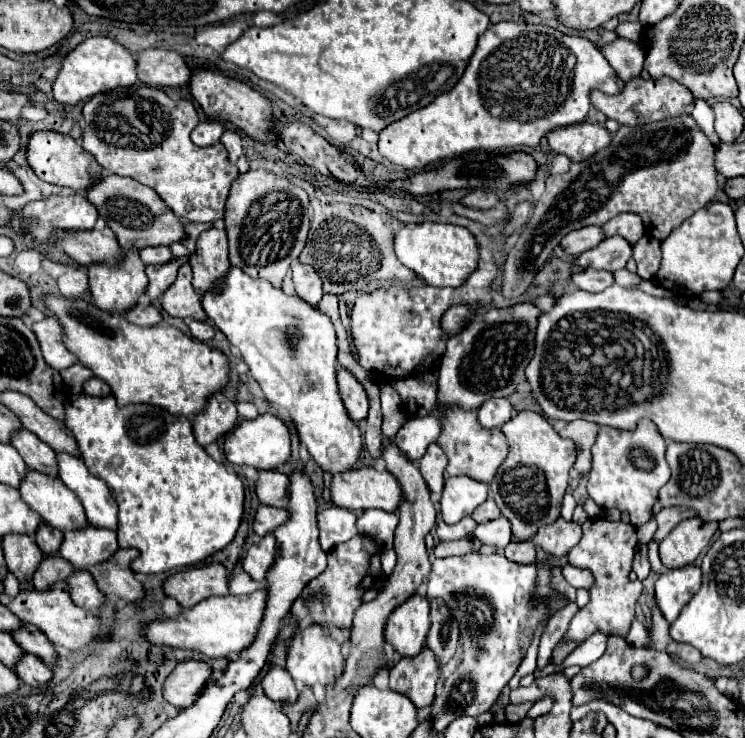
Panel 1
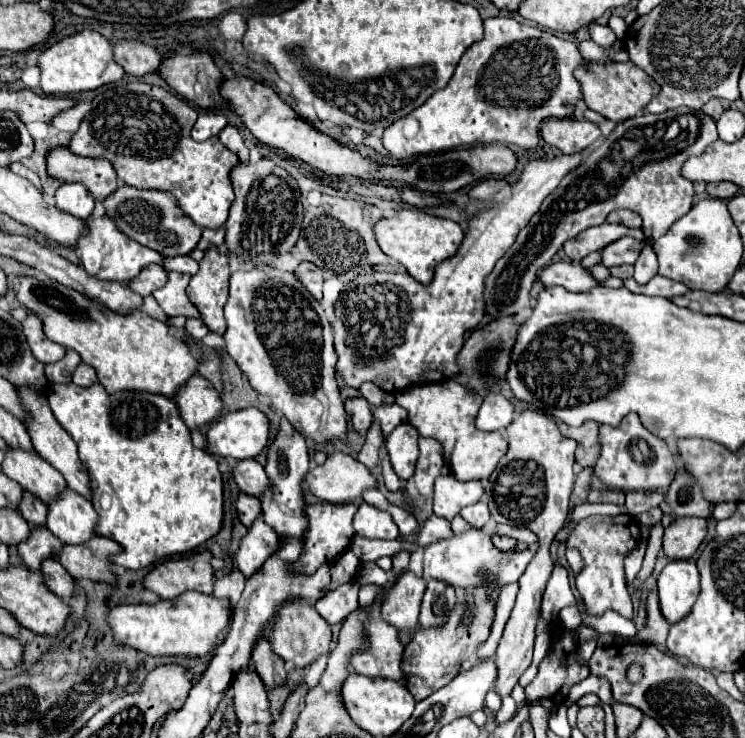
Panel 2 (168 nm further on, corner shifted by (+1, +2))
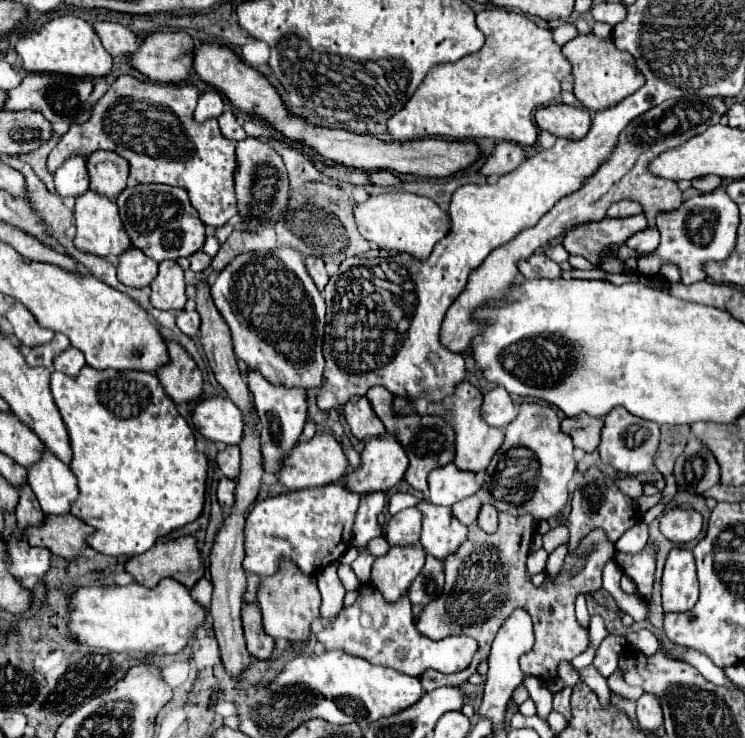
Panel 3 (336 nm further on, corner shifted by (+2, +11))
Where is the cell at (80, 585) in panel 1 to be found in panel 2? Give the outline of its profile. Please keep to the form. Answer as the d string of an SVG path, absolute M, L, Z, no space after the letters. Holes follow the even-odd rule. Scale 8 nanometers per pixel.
M45 560L43 568L41 568L43 576L45 576L45 584L49 590L53 590L59 598L69 600L75 592L75 580L73 576L57 562L57 560Z

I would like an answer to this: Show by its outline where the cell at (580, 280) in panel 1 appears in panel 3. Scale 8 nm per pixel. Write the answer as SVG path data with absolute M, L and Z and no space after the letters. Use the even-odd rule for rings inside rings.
M542 251L530 255L524 261L518 261L518 271L526 277L526 279L558 279L560 277L560 267L550 261Z

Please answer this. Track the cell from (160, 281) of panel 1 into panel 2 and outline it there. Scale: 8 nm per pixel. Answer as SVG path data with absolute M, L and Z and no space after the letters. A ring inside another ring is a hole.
M151 264L151 266L145 266L141 274L133 278L133 282L129 282L129 288L141 296L149 296L153 294L153 290L163 288L165 284L167 284L167 272L163 270L163 266Z

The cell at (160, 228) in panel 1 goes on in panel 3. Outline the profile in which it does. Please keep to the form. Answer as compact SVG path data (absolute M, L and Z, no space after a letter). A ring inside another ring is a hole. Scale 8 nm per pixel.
M170 185L126 187L118 195L116 203L120 207L120 217L132 245L142 249L150 259L160 263L164 259L190 257L192 253L202 249L206 239L202 235L204 233L202 221L198 219L198 211L192 209L188 201L188 193L184 189Z

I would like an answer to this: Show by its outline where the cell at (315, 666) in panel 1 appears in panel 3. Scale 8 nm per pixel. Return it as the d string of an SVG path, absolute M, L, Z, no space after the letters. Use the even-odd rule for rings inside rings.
M282 561L282 569L274 577L266 577L258 587L258 605L264 611L264 631L270 637L284 637L291 643L306 643L310 625L314 619L320 617L320 593L316 587L314 575L298 573L292 561Z

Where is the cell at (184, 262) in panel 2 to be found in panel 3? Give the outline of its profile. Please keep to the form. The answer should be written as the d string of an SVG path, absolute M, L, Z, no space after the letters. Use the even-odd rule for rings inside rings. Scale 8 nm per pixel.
M196 251L196 253L190 257L190 269L192 269L194 273L204 271L210 263L212 263L212 257L208 257L204 251Z

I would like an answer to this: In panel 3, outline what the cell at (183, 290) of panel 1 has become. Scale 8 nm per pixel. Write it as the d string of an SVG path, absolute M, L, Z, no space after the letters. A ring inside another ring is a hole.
M162 261L158 265L158 275L150 283L150 303L156 309L176 309L182 311L186 305L184 271L176 261Z

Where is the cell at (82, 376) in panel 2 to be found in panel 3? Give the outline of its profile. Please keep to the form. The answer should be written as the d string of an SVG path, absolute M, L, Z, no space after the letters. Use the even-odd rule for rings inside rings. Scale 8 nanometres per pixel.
M74 347L62 351L58 357L54 357L54 371L62 371L70 377L76 377L84 365L86 365L84 355Z

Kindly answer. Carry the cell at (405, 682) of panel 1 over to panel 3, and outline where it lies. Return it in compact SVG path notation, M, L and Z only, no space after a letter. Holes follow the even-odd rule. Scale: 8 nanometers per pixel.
M500 513L498 529L494 533L482 531L476 523L468 525L468 537L458 547L458 553L452 553L450 557L446 557L444 561L446 583L444 583L442 597L430 601L430 605L424 607L424 611L416 621L416 627L422 635L430 639L442 639L452 633L470 635L480 643L480 649L476 651L472 665L464 671L458 671L454 675L444 675L438 671L422 673L420 681L426 691L432 691L444 685L450 685L450 687L462 685L472 673L476 673L478 663L488 659L488 649L498 629L504 625L506 617L510 617L512 609L524 609L534 623L534 647L528 651L528 655L520 657L522 671L534 677L542 677L542 681L552 681L558 677L556 667L560 661L572 661L576 655L588 649L590 633L578 623L574 615L574 601L578 595L596 593L602 587L602 569L616 551L614 543L606 537L603 529L594 529L582 540L575 553L567 554L563 566L566 568L553 581L550 577L546 577L542 587L534 587L526 569L526 557L528 557L530 541L534 533L536 533L536 521L532 517L514 517L510 513ZM582 551L584 553L589 551L588 563L582 569L582 573L570 576L568 573L570 567L578 563L578 559L572 558L580 558ZM446 601L452 601L454 605L454 627L446 611Z

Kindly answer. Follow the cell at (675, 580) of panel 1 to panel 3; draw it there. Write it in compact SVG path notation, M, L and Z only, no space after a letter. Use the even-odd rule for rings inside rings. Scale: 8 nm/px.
M674 547L666 559L662 575L664 611L690 611L698 601L698 579L694 555L688 549Z

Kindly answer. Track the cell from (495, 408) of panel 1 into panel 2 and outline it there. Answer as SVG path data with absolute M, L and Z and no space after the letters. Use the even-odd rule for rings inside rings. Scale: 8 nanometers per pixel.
M489 392L481 404L475 426L479 430L493 432L493 430L507 428L511 420L513 420L513 404L505 396L497 392Z

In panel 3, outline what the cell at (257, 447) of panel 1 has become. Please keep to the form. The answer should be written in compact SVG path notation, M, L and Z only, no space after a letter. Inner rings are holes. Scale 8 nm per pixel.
M222 395L206 397L192 409L192 423L202 437L220 441L224 445L238 445L242 441L244 419L240 409Z

